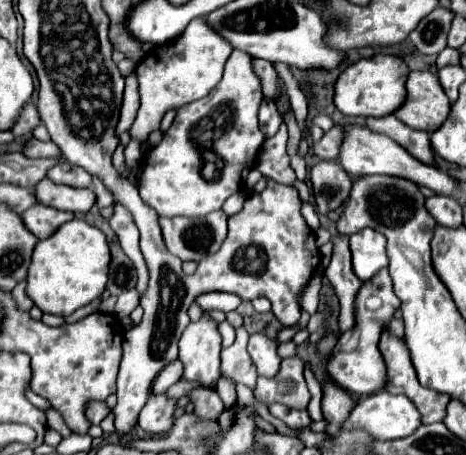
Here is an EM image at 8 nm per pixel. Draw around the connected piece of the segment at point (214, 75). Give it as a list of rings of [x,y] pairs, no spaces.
[[[205,16],[193,18],[185,32],[171,44],[163,44],[151,50],[139,64],[139,92],[141,92],[141,108],[139,114],[129,130],[131,142],[125,148],[125,172],[121,178],[127,178],[131,170],[139,164],[141,160],[141,144],[147,140],[147,136],[159,128],[159,122],[163,114],[171,108],[179,108],[183,104],[189,104],[193,100],[205,98],[221,80],[223,76],[223,66],[233,52],[233,46],[229,44],[227,38],[217,34],[207,22]]]

